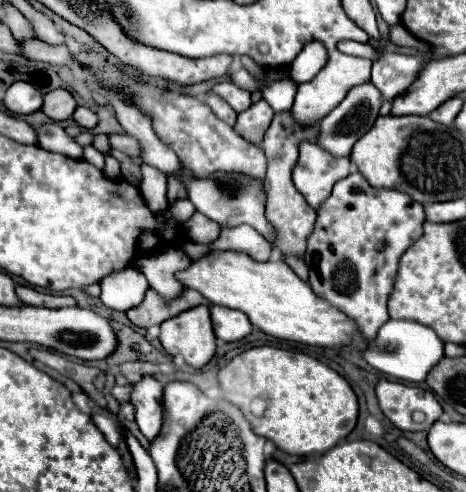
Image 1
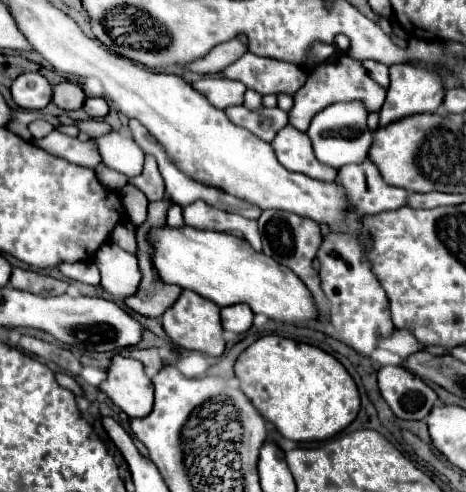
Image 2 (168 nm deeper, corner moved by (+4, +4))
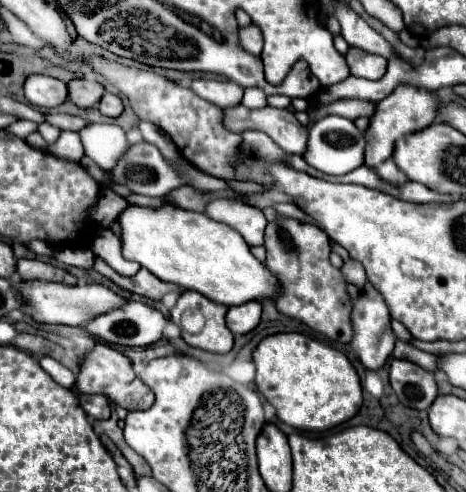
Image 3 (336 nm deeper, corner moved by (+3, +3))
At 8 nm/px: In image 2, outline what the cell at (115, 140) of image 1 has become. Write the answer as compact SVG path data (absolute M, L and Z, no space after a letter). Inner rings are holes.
M92 118L90 120L78 120L76 126L80 132L86 132L90 138L98 138L98 136L110 132L110 126L104 120L92 120Z

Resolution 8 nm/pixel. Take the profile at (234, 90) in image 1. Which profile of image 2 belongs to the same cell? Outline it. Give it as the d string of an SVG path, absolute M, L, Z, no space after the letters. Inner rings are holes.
M202 78L192 84L200 94L204 94L212 106L224 110L226 106L238 106L244 102L246 86L228 78Z

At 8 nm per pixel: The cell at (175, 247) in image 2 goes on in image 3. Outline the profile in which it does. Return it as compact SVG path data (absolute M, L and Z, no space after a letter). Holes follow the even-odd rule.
M129 205L119 215L119 223L123 255L147 267L161 281L177 283L227 307L247 301L275 301L281 293L275 273L253 257L243 237L229 225L203 217L203 213L169 205L159 209Z

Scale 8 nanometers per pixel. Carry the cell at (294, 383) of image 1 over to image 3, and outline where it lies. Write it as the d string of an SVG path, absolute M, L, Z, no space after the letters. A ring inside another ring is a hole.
M277 333L265 337L253 351L257 367L257 391L277 409L277 419L299 431L333 429L361 409L361 383L349 359L317 339L301 333Z

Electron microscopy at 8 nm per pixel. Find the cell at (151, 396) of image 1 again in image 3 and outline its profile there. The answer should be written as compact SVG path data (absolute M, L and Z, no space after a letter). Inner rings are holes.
M99 341L95 343L93 351L87 353L85 359L83 359L83 363L81 363L81 373L79 373L79 377L77 377L75 389L77 389L79 393L87 393L87 395L105 395L109 401L121 405L121 407L127 409L127 411L149 409L149 407L153 405L153 401L155 401L151 389L149 389L141 379L137 379L131 361L129 361L123 353L119 353L119 351L111 349L111 347L107 347L105 343L99 343Z

